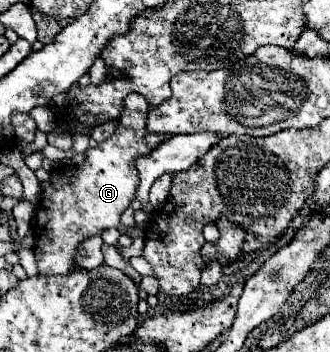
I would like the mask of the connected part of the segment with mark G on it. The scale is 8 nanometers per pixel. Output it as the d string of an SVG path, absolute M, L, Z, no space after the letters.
M132 93L124 101L116 131L98 147L86 151L82 165L58 165L50 171L50 181L42 183L42 199L36 209L36 261L44 275L66 275L76 269L74 251L92 235L100 235L108 227L120 225L120 215L136 199L138 169L136 159L154 151L162 141L170 139L146 129L148 103Z

